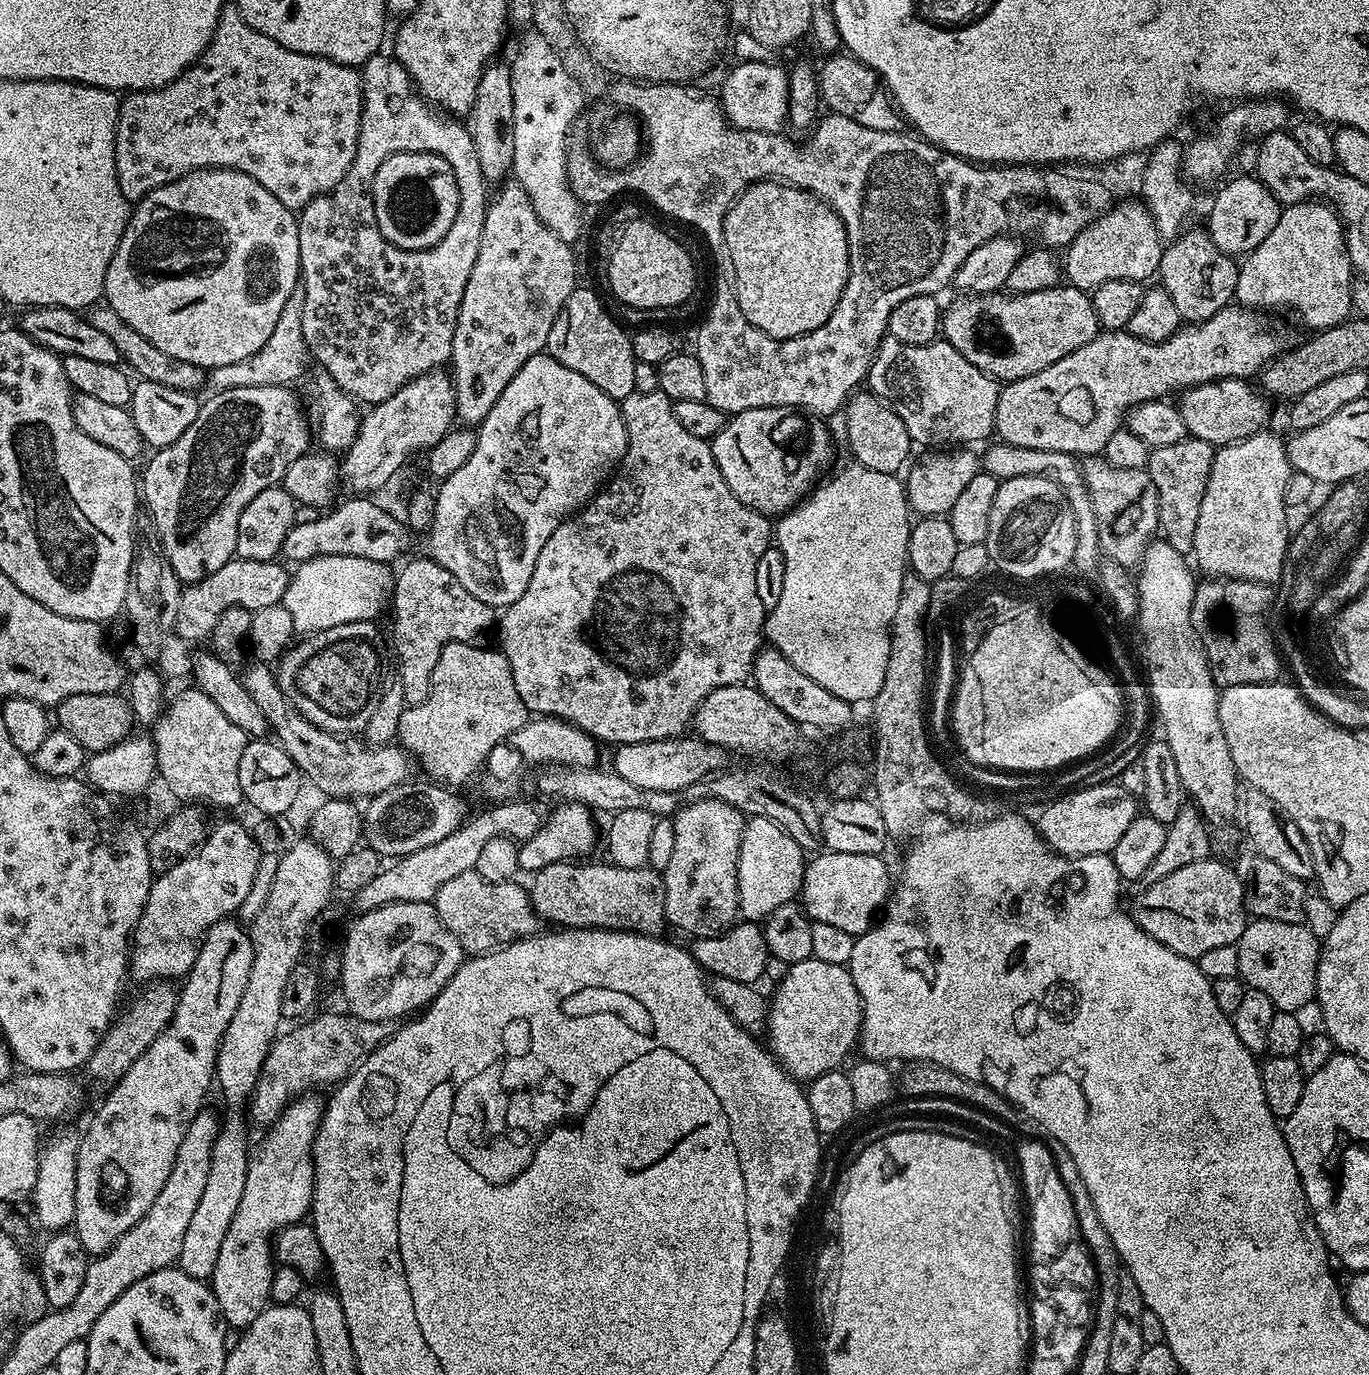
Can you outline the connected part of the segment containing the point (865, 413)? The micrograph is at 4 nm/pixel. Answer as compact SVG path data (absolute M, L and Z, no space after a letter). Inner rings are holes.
M857 390L848 397L848 403L842 409L844 417L843 435L848 436L848 448L852 451L851 459L857 464L866 466L870 470L878 470L878 474L896 474L901 470L900 467L909 463L908 455L914 449L914 442L910 438L910 434L906 430L906 422L902 422L902 418L898 418L898 414L885 404L884 401L872 393L871 390Z

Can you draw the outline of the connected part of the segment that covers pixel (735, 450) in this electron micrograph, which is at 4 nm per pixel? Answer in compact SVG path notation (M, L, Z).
M755 408L729 415L710 443L726 486L746 506L766 517L779 518L795 508L821 479L823 468L832 460L832 439L833 433L823 419L809 418L803 411L790 408Z

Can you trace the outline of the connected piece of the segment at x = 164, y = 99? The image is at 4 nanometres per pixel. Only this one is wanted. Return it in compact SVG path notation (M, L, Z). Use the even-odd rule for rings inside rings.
M225 3L224 9L220 11L218 26L214 30L212 41L206 46L204 53L196 59L196 63L191 64L173 84L167 84L165 88L154 88L150 92L129 92L121 99L114 142L114 166L118 174L118 186L122 186L122 194L129 202L135 202L142 199L147 192L152 192L163 184L174 182L191 172L197 172L203 168L229 168L246 174L254 178L254 182L266 186L266 190L270 190L270 194L274 194L274 198L278 198L282 206L293 210L305 208L315 196L323 196L324 193L332 191L334 186L338 186L346 170L350 170L354 162L354 154L358 150L358 130L362 122L363 101L360 74L353 65L339 64L321 56L311 56L290 50L274 42L274 38L254 30L254 26L250 26L246 18L242 18L235 3Z

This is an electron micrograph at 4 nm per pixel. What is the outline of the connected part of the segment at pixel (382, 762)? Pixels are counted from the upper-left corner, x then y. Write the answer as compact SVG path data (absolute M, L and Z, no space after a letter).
M256 662L253 665L253 668L248 673L243 673L242 676L246 690L250 694L250 698L254 698L255 704L262 709L262 714L266 714L266 722L275 742L284 748L286 754L293 759L297 767L300 768L300 775L303 776L303 779L309 785L312 783L318 791L325 792L323 794L325 797L333 800L352 800L353 798L360 798L356 796L371 798L399 784L409 783L411 776L408 775L411 774L412 768L414 769L414 761L403 748L397 746L395 743L372 747L365 743L359 735L340 735L334 732L327 732L325 728L314 726L314 722L307 720L292 705L290 698L286 698L282 686L276 681L275 671L267 664Z

